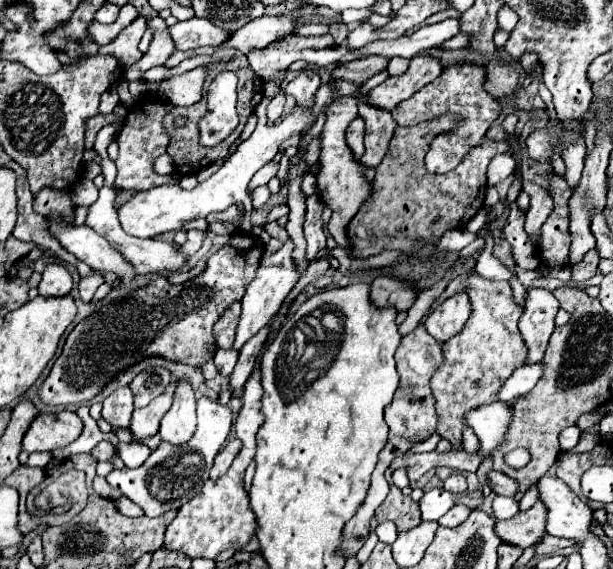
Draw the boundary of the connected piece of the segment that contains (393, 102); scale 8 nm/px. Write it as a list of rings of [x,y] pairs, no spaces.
[[[413,57],[409,71],[401,77],[389,77],[381,85],[377,85],[369,97],[367,103],[379,109],[395,109],[401,101],[409,99],[413,93],[417,93],[427,83],[435,81],[441,73],[441,65],[433,57]]]

